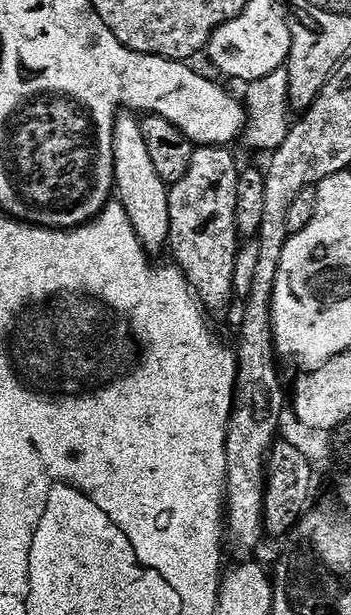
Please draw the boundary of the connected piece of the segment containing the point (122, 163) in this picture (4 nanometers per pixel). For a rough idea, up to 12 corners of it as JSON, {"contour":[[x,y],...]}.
{"contour":[[140,120],[113,129],[115,193],[131,227],[169,228],[159,179]]}

